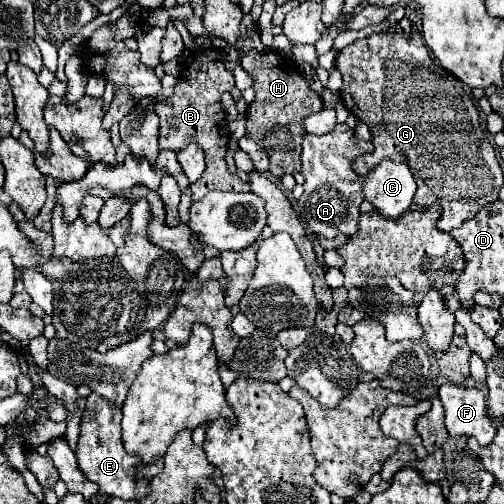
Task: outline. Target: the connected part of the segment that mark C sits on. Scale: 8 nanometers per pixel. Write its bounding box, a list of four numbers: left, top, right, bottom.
[364,161,416,219]

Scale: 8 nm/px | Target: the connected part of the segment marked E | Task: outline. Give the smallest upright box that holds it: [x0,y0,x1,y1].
[76,393,164,499]

